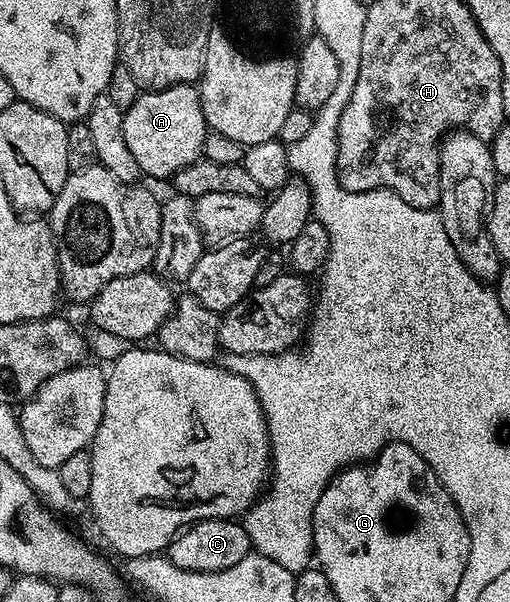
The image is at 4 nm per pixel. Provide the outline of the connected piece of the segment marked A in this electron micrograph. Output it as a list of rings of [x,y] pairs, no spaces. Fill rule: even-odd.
[[[186,84],[184,86],[168,86],[162,90],[150,90],[143,92],[135,100],[135,104],[131,104],[131,108],[125,111],[125,119],[123,120],[123,137],[127,140],[127,148],[131,148],[132,154],[135,156],[135,161],[138,162],[142,175],[153,178],[165,178],[165,180],[172,179],[175,172],[179,172],[183,168],[187,168],[193,162],[198,161],[202,157],[205,148],[205,136],[207,127],[205,124],[205,117],[203,116],[203,108],[201,107],[201,91],[196,85]]]

